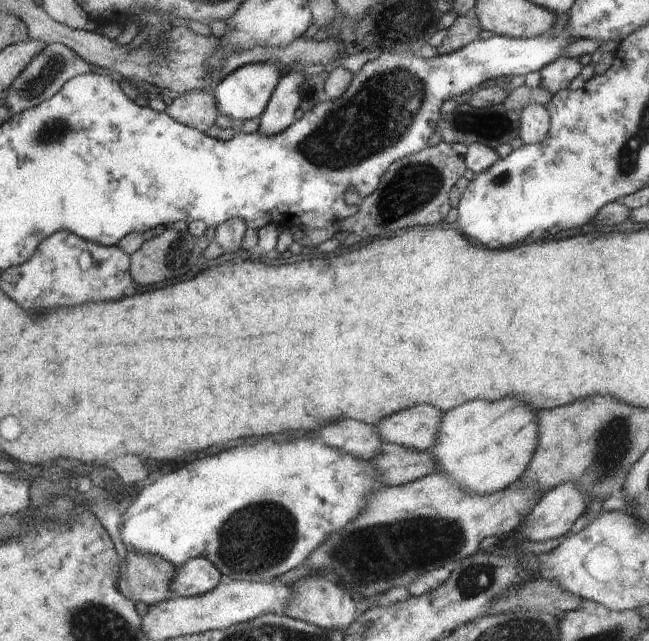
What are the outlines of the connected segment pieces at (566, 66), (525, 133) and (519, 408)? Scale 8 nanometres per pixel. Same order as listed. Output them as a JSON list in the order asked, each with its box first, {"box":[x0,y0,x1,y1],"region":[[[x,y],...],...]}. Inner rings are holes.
[{"box":[538,57,583,98],"region":[[[559,57],[538,70],[541,83],[540,87],[546,89],[551,98],[561,90],[568,89],[570,82],[582,72],[583,65],[578,60],[569,57]]]},{"box":[519,104,550,144],"region":[[[526,104],[519,110],[519,138],[525,144],[540,144],[548,136],[550,116],[545,105]]]},{"box":[431,396,536,494],"region":[[[510,396],[496,402],[471,400],[446,411],[431,450],[436,470],[468,492],[488,494],[508,488],[526,472],[536,450],[536,414],[528,402]]]}]

